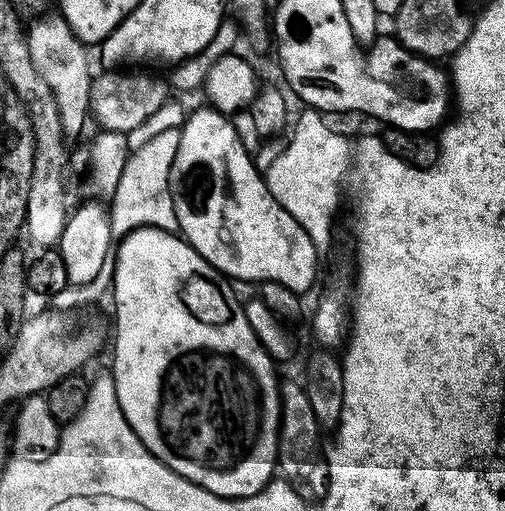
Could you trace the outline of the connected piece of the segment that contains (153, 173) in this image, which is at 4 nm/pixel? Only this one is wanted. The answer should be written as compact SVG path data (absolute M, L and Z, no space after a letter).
M181 129L166 130L155 138L150 138L146 146L129 155L122 174L116 178L116 188L110 194L112 208L107 213L112 235L123 238L135 228L161 228L163 232L180 232L180 223L172 208L172 164L178 155Z

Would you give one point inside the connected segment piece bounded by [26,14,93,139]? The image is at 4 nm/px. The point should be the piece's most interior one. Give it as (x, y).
(58, 57)

